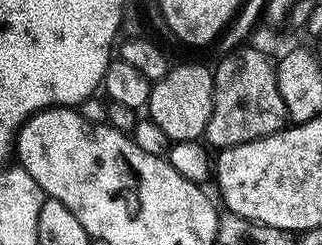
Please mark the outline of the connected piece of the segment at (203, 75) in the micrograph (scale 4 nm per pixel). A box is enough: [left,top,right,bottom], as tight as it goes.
[147,62,213,143]

